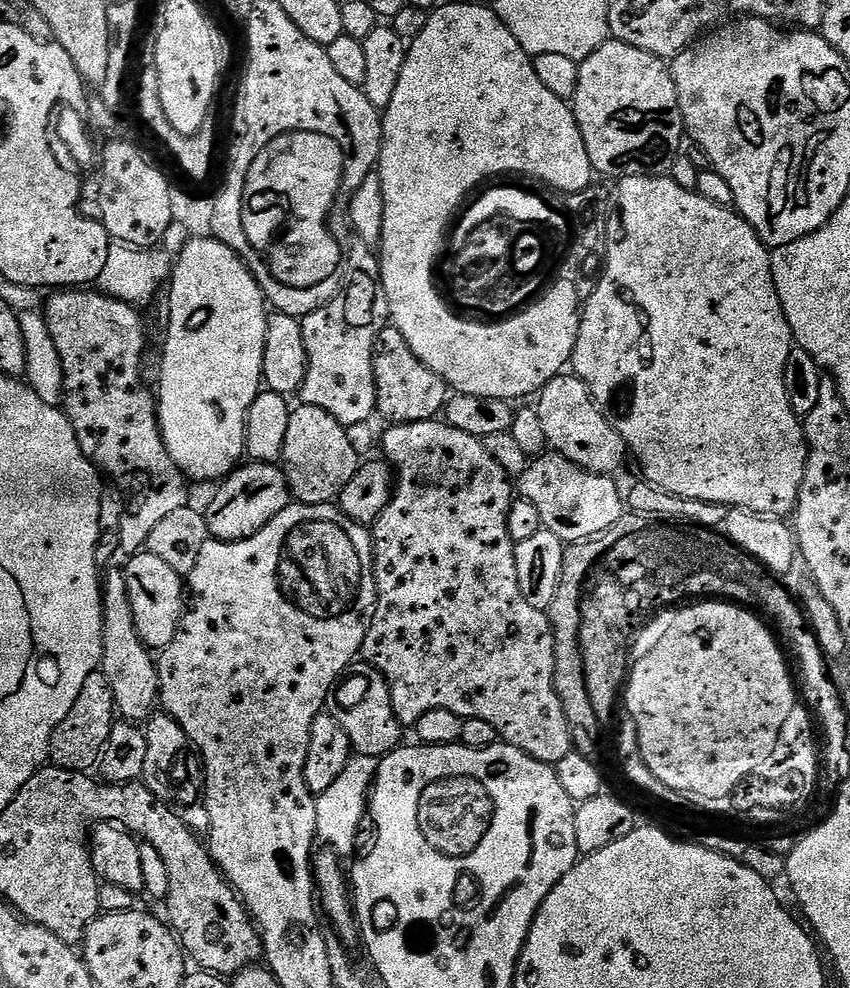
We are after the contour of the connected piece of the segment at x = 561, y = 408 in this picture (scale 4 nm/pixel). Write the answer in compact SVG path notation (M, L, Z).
M576 375L555 376L547 386L540 389L534 407L538 418L542 418L542 430L546 433L548 448L570 462L594 474L606 476L616 474L624 456L626 460L624 440L600 413L600 407L593 402L590 390Z

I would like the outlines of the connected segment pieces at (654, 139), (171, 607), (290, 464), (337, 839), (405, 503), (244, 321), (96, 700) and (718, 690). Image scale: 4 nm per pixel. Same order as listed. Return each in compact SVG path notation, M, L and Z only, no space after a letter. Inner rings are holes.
M609 38L594 54L579 61L578 90L570 107L578 122L586 154L590 154L592 171L597 177L616 176L667 176L674 162L682 154L686 141L682 110L678 106L678 90L669 65L646 50L638 50L620 40Z
M147 550L127 557L123 570L138 638L142 638L142 642L150 650L162 650L170 646L174 634L180 629L180 617L186 611L185 581L177 572L170 570L170 566L162 562L162 558Z
M301 403L292 408L290 414L290 426L286 426L286 442L284 443L284 454L282 467L284 477L288 480L288 489L292 492L293 501L302 504L330 504L339 497L340 492L354 478L357 468L362 463L361 453L350 446L348 429L345 425L339 424L326 410L318 410L318 406L310 406Z
M354 754L346 762L342 774L338 774L334 783L316 797L316 835L341 858L357 855L356 839L360 836L360 823L366 820L370 808L370 793L378 769L380 760L377 757Z
M440 418L385 427L383 448L383 459L394 473L394 491L386 510L382 510L382 514L370 528L376 575L376 606L370 613L368 632L364 635L363 659L384 675L384 681L390 690L394 714L400 725L415 726L422 714L440 709L450 710L464 720L482 718L482 722L490 722L490 726L494 726L497 737L503 743L514 745L538 762L555 766L562 762L562 758L566 758L566 754L574 750L572 728L566 720L566 710L562 708L562 702L555 690L554 630L548 621L548 613L543 608L530 606L518 586L516 544L507 530L507 519L510 518L514 501L513 481L506 474L506 470L502 470L502 466L498 466L496 459L484 449L480 438L463 433Z
M213 236L189 239L175 259L169 290L168 337L160 360L160 392L158 388L160 433L170 458L189 481L220 482L245 455L246 418L264 382L262 358L270 315L268 303L244 260Z
M97 670L86 678L82 685L82 691L78 694L78 702L66 714L62 726L54 730L50 738L50 750L48 751L51 763L57 768L74 770L75 772L88 772L95 769L100 762L100 756L104 753L106 742L110 738L110 730L117 723L118 713L114 694L110 690L110 682L103 671Z
M692 602L681 607L680 610L681 612L669 622L668 633L637 664L635 661L631 665L622 700L627 712L637 723L638 738L643 741L644 756L648 759L646 766L651 765L651 771L656 772L664 783L672 785L673 788L692 788L693 792L701 792L706 796L724 796L740 776L744 776L745 772L752 770L768 756L784 716L788 714L788 710L794 710L794 702L802 702L802 700L798 695L793 673L792 676L788 673L788 664L784 661L785 649L778 643L773 629L755 611L732 602Z

